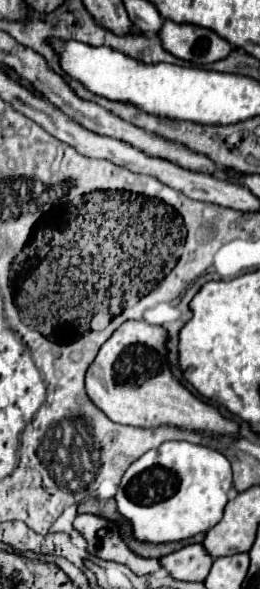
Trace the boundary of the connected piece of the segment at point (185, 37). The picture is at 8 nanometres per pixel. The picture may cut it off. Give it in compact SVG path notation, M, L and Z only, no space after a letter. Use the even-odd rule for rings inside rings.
M171 19L161 27L161 43L175 57L195 65L209 65L231 53L231 45L215 31L199 25L179 25Z

